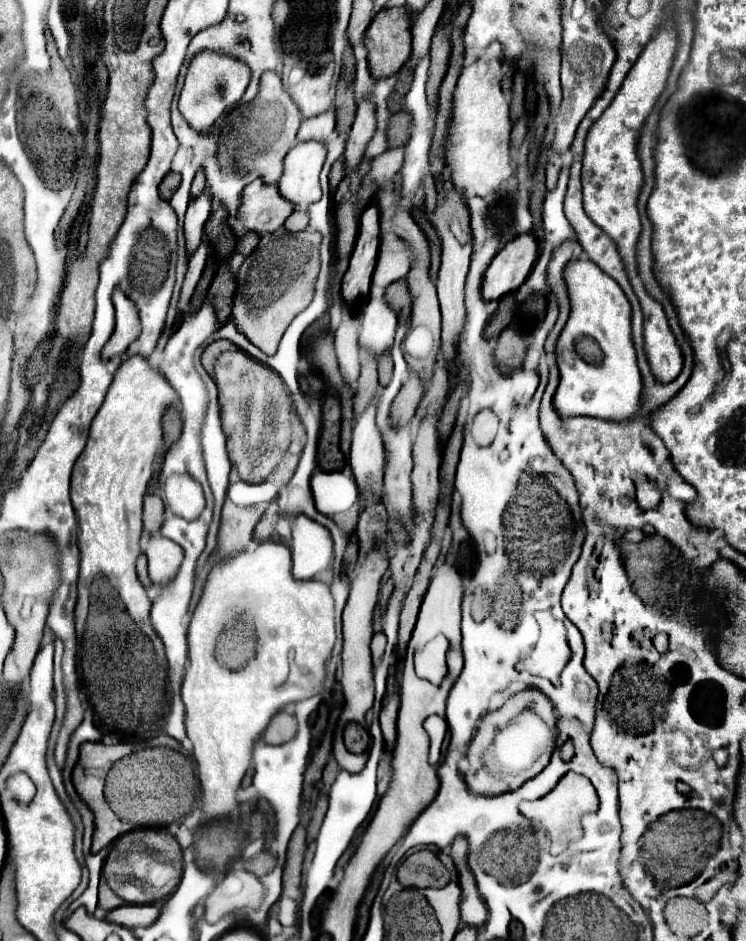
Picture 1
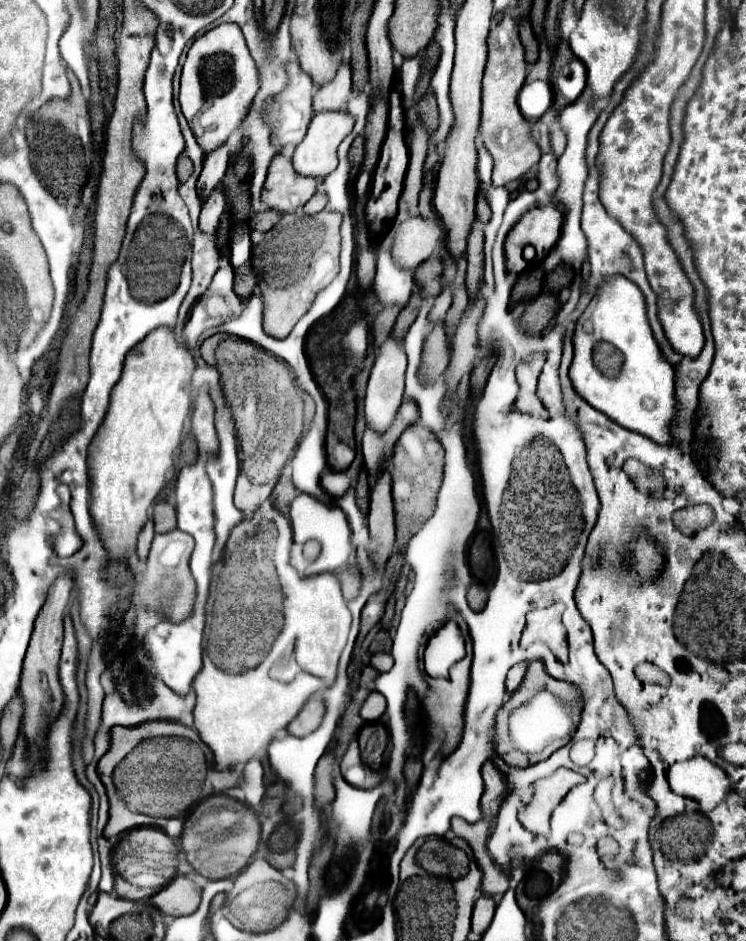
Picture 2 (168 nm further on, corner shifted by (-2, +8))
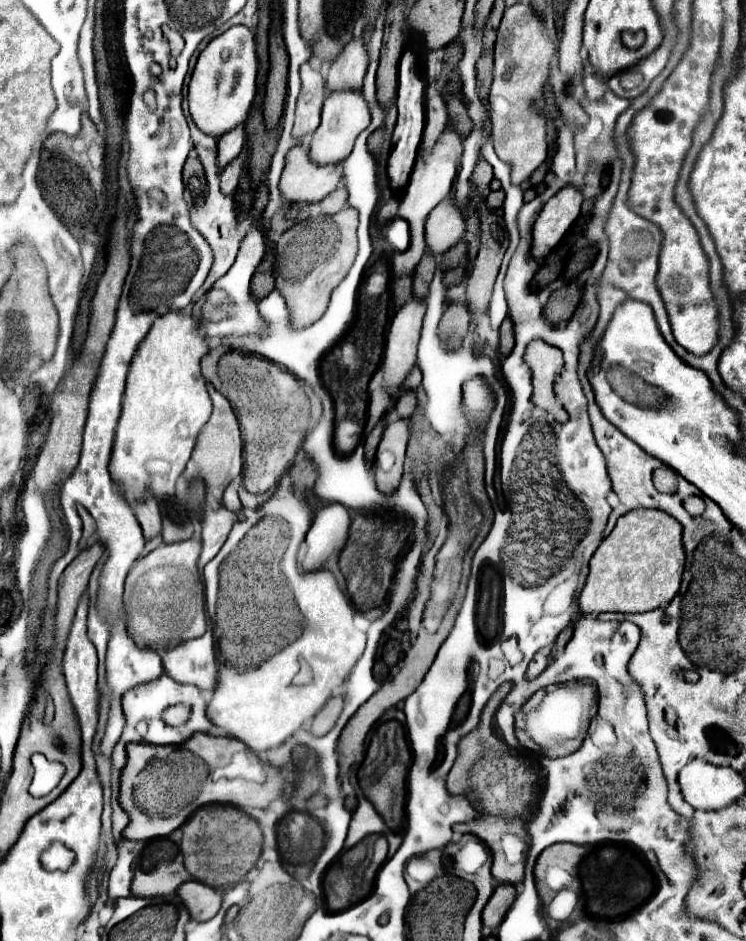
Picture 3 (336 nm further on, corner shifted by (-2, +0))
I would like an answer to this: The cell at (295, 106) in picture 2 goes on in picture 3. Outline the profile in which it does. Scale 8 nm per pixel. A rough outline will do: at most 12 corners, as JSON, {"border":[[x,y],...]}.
{"border":[[305,63],[293,137],[319,127],[327,97],[321,73]]}

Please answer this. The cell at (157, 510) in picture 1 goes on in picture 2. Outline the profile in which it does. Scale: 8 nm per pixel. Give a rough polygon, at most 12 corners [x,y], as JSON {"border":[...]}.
{"border":[[169,503],[153,507],[157,533],[169,533],[177,527],[175,507]]}

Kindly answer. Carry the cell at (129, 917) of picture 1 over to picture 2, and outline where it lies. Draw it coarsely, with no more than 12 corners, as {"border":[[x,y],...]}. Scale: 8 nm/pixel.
{"border":[[177,875],[151,903],[165,915],[191,915],[201,887]]}

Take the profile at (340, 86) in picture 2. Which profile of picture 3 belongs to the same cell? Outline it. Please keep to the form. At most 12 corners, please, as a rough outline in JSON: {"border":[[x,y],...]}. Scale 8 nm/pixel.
{"border":[[355,37],[331,63],[329,91],[359,91],[369,55]]}

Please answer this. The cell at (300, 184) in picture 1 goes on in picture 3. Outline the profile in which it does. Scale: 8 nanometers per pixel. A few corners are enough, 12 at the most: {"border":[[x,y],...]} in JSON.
{"border":[[359,91],[331,93],[309,155],[341,163],[371,117]]}

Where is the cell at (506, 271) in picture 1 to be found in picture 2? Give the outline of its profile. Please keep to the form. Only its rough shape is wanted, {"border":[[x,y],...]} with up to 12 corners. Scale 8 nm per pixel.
{"border":[[557,201],[529,209],[505,243],[509,271],[529,267],[527,245],[543,261],[561,235]]}

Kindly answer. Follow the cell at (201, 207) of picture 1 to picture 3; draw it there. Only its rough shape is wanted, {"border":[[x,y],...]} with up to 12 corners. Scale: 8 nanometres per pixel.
{"border":[[237,127],[219,139],[219,171],[239,157],[245,129]]}

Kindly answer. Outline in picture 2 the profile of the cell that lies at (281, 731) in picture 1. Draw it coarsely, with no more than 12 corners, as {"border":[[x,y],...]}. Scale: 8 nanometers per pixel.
{"border":[[311,697],[289,723],[295,737],[315,731],[325,715],[321,697]]}

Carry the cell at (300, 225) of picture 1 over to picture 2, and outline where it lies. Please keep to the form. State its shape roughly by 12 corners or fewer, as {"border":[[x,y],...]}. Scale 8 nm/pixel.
{"border":[[317,191],[303,211],[313,213],[323,211],[327,205],[325,191]]}

